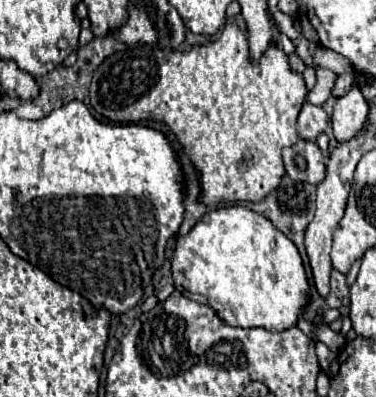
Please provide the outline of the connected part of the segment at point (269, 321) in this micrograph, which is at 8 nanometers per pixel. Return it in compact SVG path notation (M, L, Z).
M245 206L213 210L187 236L179 236L171 270L181 294L213 308L229 326L283 332L297 324L309 302L309 282L297 246L265 216Z

